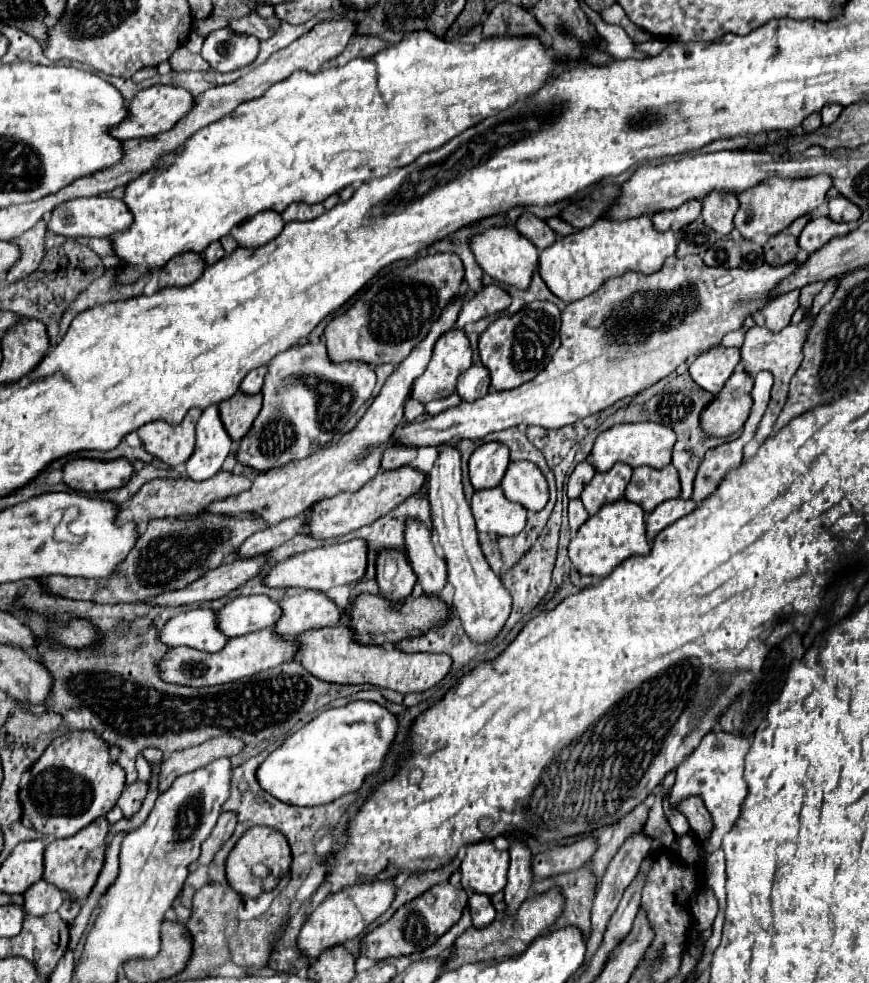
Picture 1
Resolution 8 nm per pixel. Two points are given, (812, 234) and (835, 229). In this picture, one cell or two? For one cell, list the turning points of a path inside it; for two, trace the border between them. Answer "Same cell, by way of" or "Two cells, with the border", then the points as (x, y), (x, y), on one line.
Same cell, by way of (814, 232)

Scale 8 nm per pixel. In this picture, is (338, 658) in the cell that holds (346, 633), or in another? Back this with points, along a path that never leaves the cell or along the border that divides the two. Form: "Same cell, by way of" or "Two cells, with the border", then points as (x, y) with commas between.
Same cell, by way of (335, 658)

